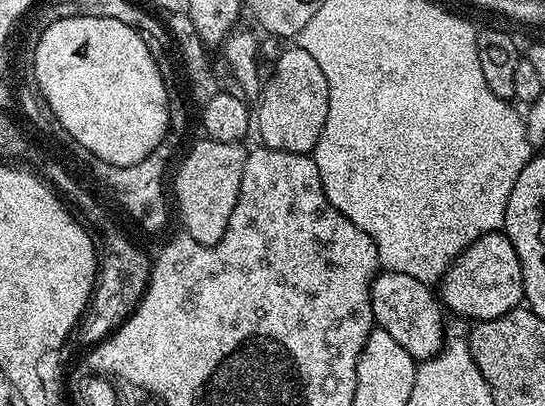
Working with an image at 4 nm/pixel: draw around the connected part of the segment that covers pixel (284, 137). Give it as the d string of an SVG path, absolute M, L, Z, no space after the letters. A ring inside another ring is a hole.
M302 49L283 50L273 70L264 78L261 96L255 101L255 133L261 136L260 144L267 149L312 154L319 143L323 123L327 123L328 106L327 81L323 79L323 71L319 71L319 63Z

